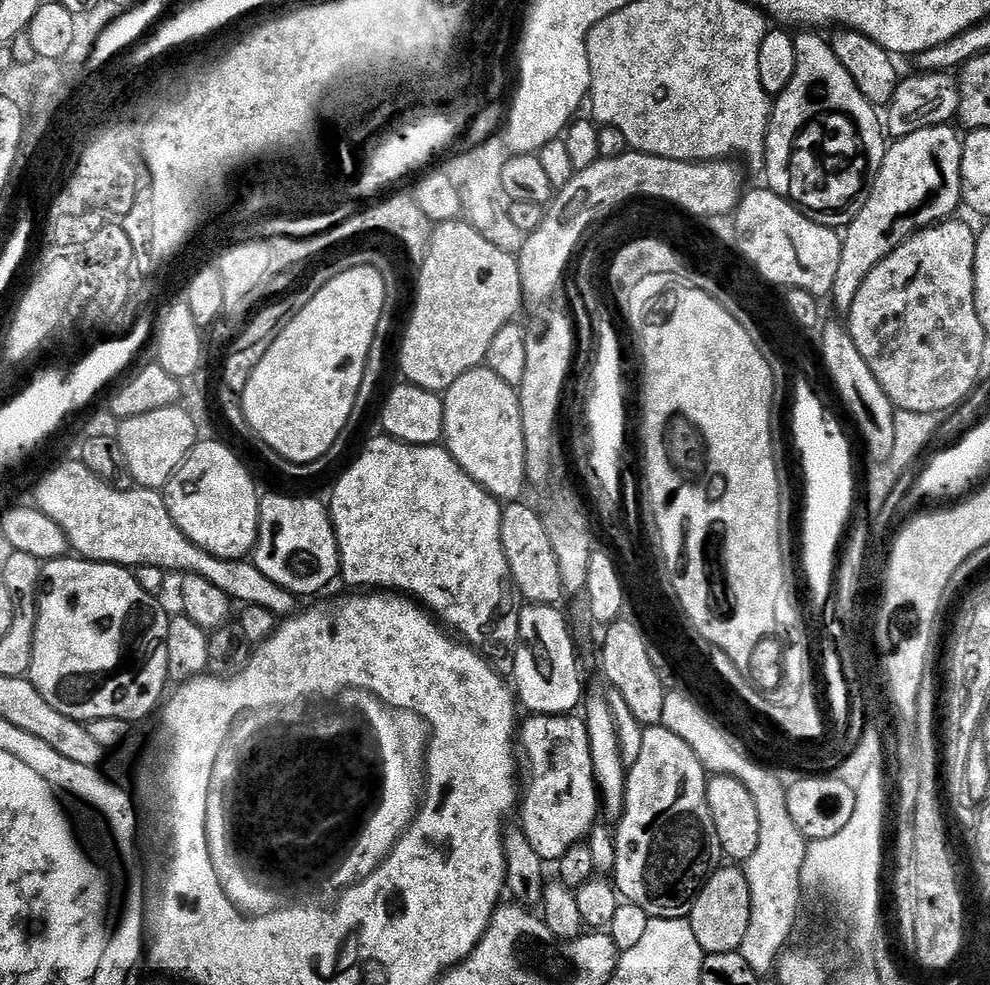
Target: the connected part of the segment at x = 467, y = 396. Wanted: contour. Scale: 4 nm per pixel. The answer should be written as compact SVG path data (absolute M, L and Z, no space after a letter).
M481 366L462 374L443 393L443 447L487 492L501 502L516 502L528 484L526 438L522 434L520 394L513 385L502 382L494 370Z

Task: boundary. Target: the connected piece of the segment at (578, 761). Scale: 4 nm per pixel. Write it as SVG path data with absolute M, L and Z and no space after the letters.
M583 715L527 717L529 720L519 725L518 748L522 753L522 764L528 767L528 777L522 780L522 795L518 800L518 825L541 860L559 862L564 854L576 844L587 841L592 828L598 823L600 794L596 789L594 762L590 758L590 734L586 734Z

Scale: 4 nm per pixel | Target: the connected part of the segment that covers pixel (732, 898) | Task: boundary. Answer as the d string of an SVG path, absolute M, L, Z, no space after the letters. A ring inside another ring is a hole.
M717 867L705 882L686 917L694 930L694 938L698 938L698 946L709 956L741 951L746 942L746 930L750 930L750 882L743 867L724 867Z

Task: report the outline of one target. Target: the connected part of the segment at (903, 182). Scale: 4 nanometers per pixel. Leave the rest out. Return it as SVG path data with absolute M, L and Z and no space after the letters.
M939 124L926 130L918 130L909 136L899 137L896 144L885 151L882 166L872 180L872 189L868 192L862 210L843 229L840 245L842 258L838 258L838 271L834 277L831 303L836 303L840 314L846 314L854 306L854 298L858 298L858 290L862 290L862 282L872 273L891 252L898 250L902 242L906 242L916 232L931 228L934 224L955 217L956 207L962 204L960 195L960 158L962 156L962 136L955 132L955 127Z

